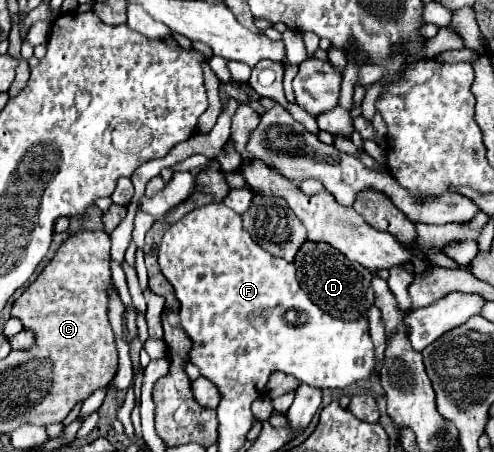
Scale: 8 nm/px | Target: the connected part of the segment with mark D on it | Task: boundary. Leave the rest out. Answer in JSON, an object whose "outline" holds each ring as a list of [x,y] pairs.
{"outline":[[[304,242],[294,260],[298,282],[308,298],[326,314],[342,320],[368,318],[364,316],[370,306],[374,306],[374,290],[372,290],[372,272],[358,262],[348,262],[344,254],[332,250],[332,246],[324,246],[324,242]]]}

